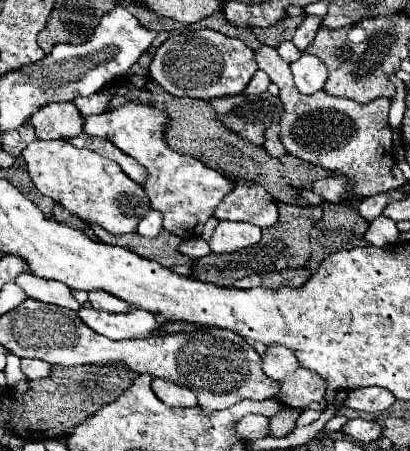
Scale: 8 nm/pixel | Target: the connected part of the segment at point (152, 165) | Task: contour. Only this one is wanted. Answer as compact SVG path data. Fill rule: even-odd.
M127 104L111 112L87 116L83 132L111 140L117 148L121 148L125 154L133 156L141 166L147 168L149 180L145 184L145 192L151 200L151 208L163 214L165 230L187 240L189 236L201 236L203 224L213 216L213 210L223 202L233 184L197 158L173 152L163 140L165 126L167 116L161 110L143 104Z

